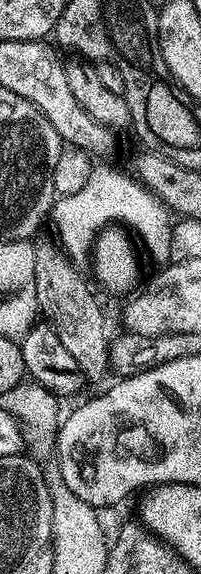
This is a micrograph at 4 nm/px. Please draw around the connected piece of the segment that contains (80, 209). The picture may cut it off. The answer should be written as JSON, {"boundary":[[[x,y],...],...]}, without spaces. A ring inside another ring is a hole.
{"boundary":[[[96,163],[84,188],[77,190],[77,194],[61,196],[54,201],[49,220],[50,223],[55,223],[59,230],[58,241],[67,255],[76,262],[82,261],[81,258],[86,252],[88,255],[97,229],[108,222],[122,222],[136,237],[139,235],[147,247],[148,254],[156,260],[156,265],[163,266],[169,261],[172,213],[167,205],[160,204],[158,197],[144,187],[134,175],[126,176],[119,168]]]}

